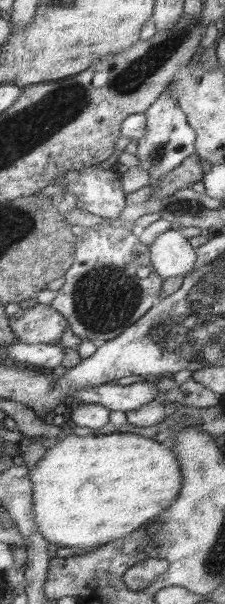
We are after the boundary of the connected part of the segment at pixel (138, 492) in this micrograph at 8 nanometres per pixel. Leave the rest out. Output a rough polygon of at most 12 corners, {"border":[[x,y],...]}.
{"border":[[55,440],[30,469],[33,520],[62,547],[99,546],[181,489],[166,443]]}

